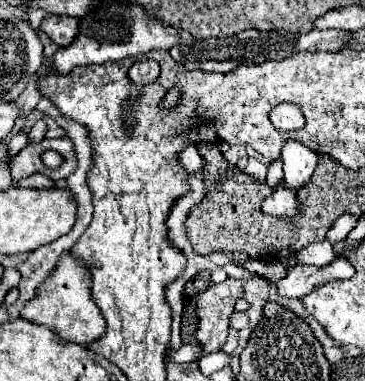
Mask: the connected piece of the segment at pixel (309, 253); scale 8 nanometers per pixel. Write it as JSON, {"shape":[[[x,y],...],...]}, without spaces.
{"shape":[[[307,245],[297,253],[297,265],[313,265],[313,267],[327,267],[337,259],[331,245]]]}

